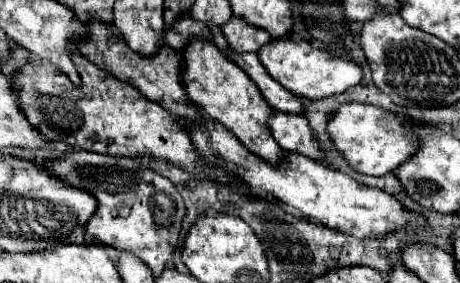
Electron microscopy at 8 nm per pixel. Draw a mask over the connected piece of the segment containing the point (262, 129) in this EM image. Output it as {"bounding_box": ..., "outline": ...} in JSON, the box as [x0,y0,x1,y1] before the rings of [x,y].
{"bounding_box":[184,39,282,165],"outline":[[[194,39],[184,49],[184,87],[188,97],[210,117],[214,123],[224,125],[232,131],[256,157],[264,159],[270,165],[282,163],[282,147],[274,141],[270,133],[268,119],[272,117],[272,107],[262,99],[254,81],[234,63],[230,61],[214,43]]]}

